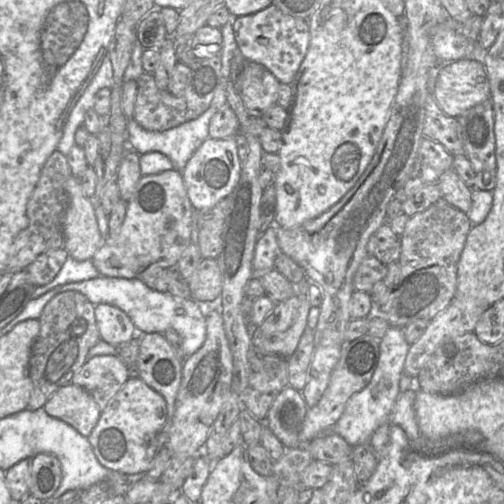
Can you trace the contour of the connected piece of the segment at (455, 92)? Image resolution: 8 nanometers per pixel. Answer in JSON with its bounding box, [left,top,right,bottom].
[434,62,490,118]

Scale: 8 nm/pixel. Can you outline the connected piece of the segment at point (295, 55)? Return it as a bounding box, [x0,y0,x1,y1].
[232,4,310,85]

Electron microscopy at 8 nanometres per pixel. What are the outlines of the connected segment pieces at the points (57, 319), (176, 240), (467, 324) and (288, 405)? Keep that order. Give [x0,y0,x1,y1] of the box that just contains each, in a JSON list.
[[29,290,101,410],[92,169,194,279],[403,294,489,378],[265,387,308,448]]

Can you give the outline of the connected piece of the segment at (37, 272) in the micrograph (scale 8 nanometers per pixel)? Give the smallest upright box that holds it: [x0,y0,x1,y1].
[25,248,68,286]

